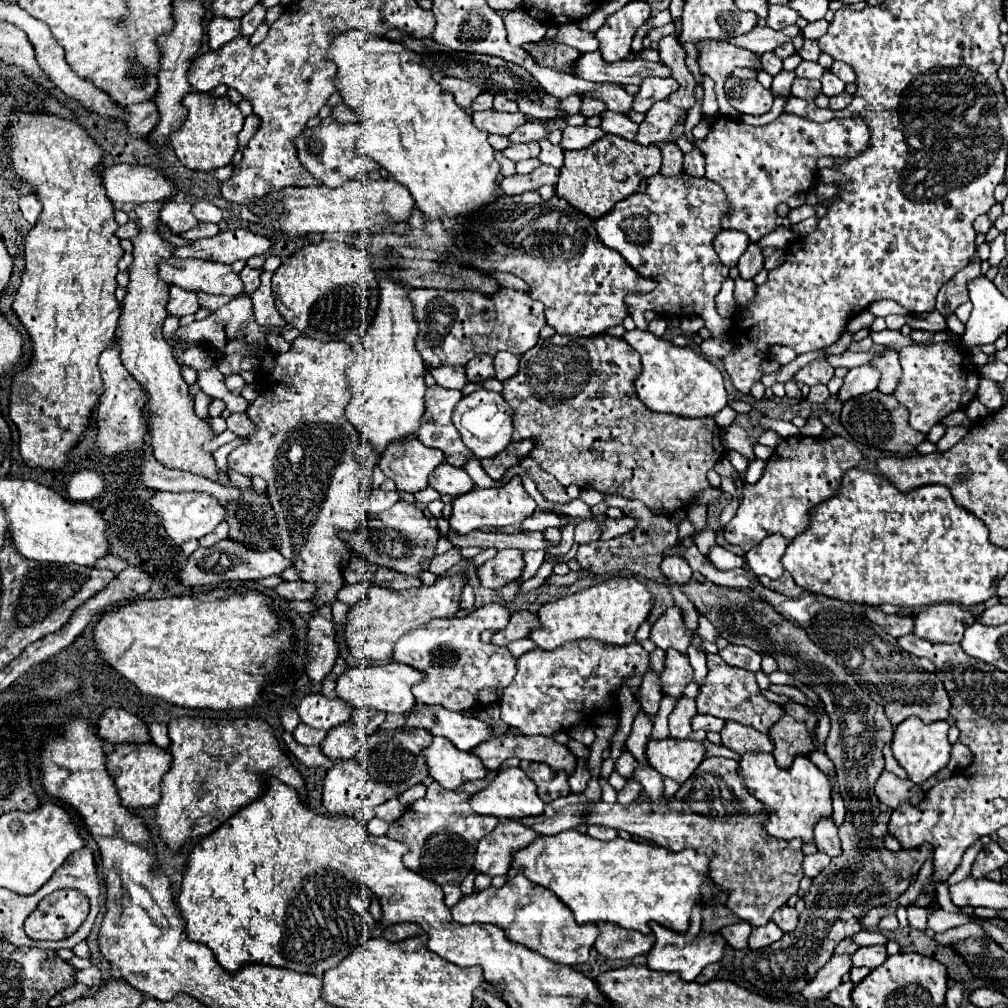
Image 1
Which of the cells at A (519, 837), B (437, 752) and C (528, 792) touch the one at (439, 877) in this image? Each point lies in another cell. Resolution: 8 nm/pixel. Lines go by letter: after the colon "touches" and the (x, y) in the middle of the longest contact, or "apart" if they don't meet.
A: touches (479, 840)
B: touches (442, 785)
C: touches (480, 813)

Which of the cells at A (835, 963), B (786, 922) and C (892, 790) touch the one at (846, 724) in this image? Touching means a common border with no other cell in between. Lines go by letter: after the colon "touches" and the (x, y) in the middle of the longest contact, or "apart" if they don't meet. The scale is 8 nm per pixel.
A: touches (818, 971)
B: touches (796, 925)
C: touches (876, 795)

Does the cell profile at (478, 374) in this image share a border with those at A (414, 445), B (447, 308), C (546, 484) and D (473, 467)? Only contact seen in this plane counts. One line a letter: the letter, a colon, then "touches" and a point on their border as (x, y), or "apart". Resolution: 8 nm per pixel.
A: apart
B: touches (478, 355)
C: apart
D: apart

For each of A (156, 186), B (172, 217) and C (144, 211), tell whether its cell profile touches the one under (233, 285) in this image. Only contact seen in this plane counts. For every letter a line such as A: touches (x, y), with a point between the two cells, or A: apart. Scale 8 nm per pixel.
A: apart
B: apart
C: touches (160, 275)

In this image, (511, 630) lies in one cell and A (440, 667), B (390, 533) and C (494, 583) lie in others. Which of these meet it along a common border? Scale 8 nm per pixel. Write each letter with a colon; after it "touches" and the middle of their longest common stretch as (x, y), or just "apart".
A: touches (506, 625)
B: apart
C: apart

